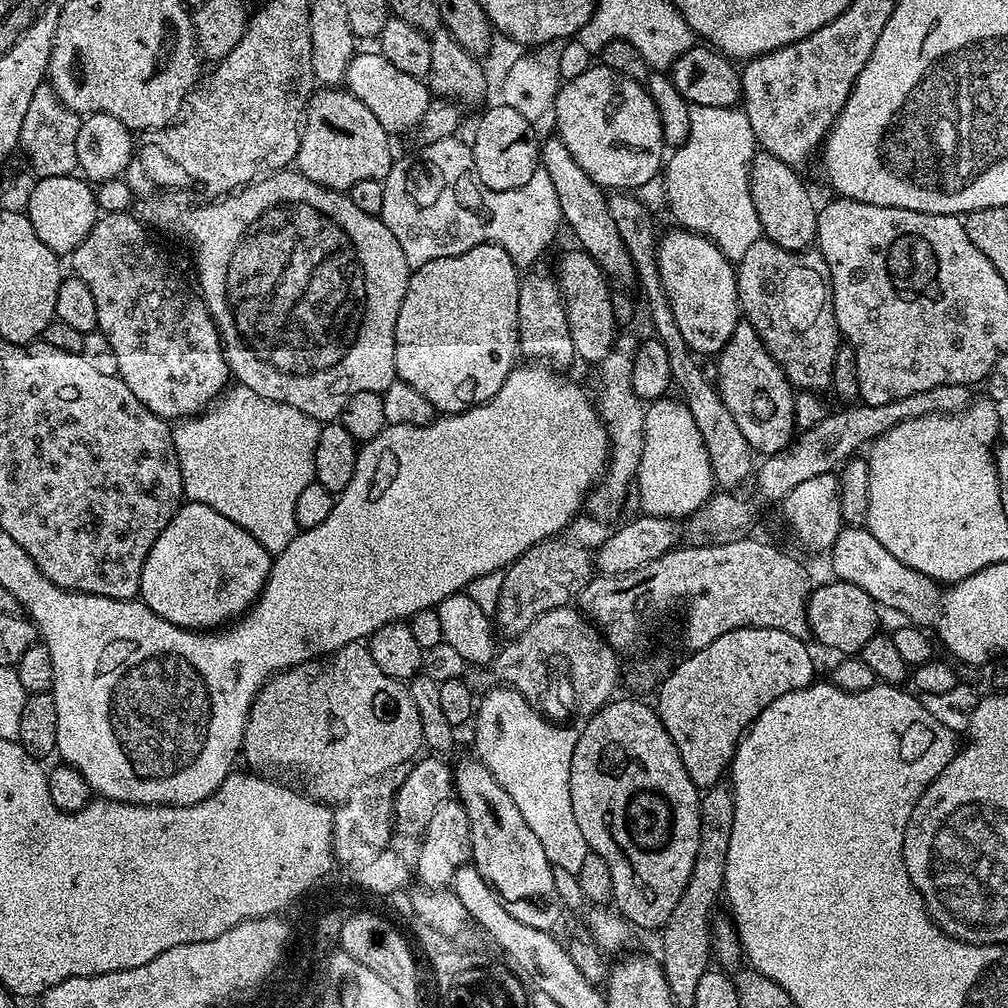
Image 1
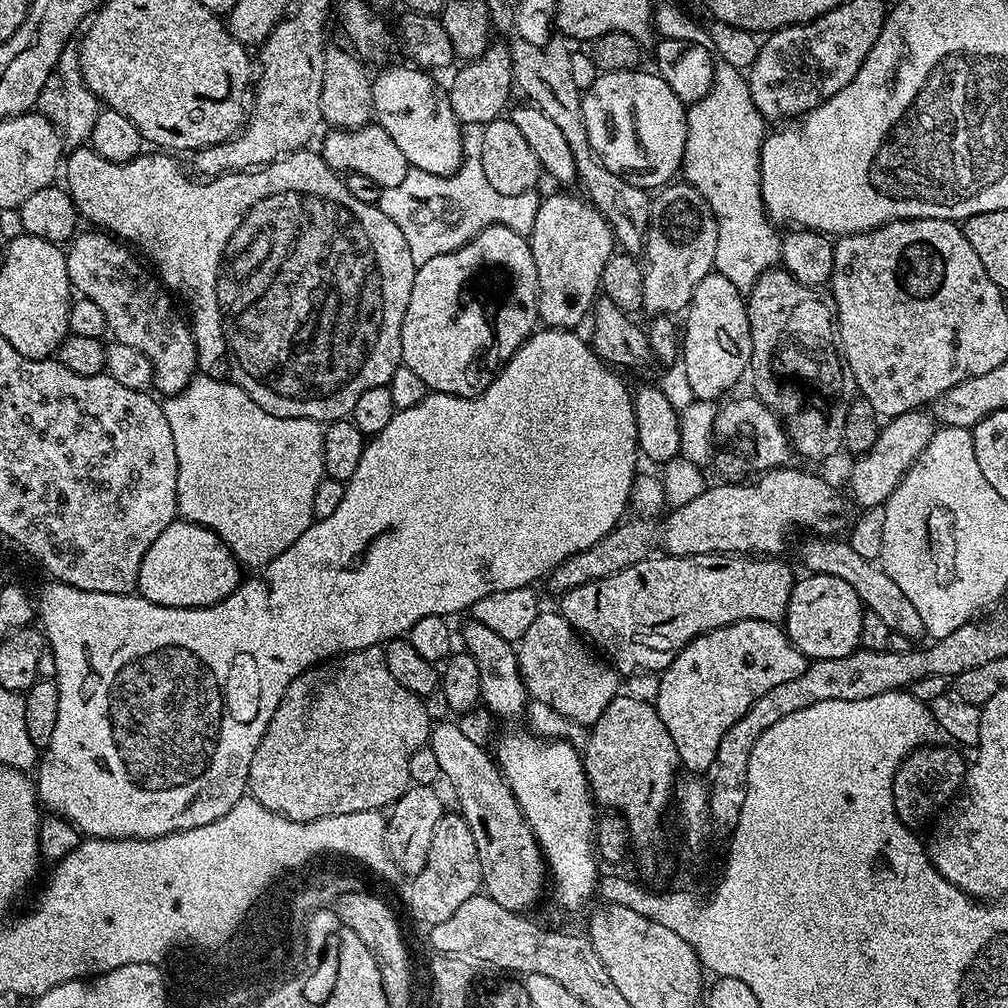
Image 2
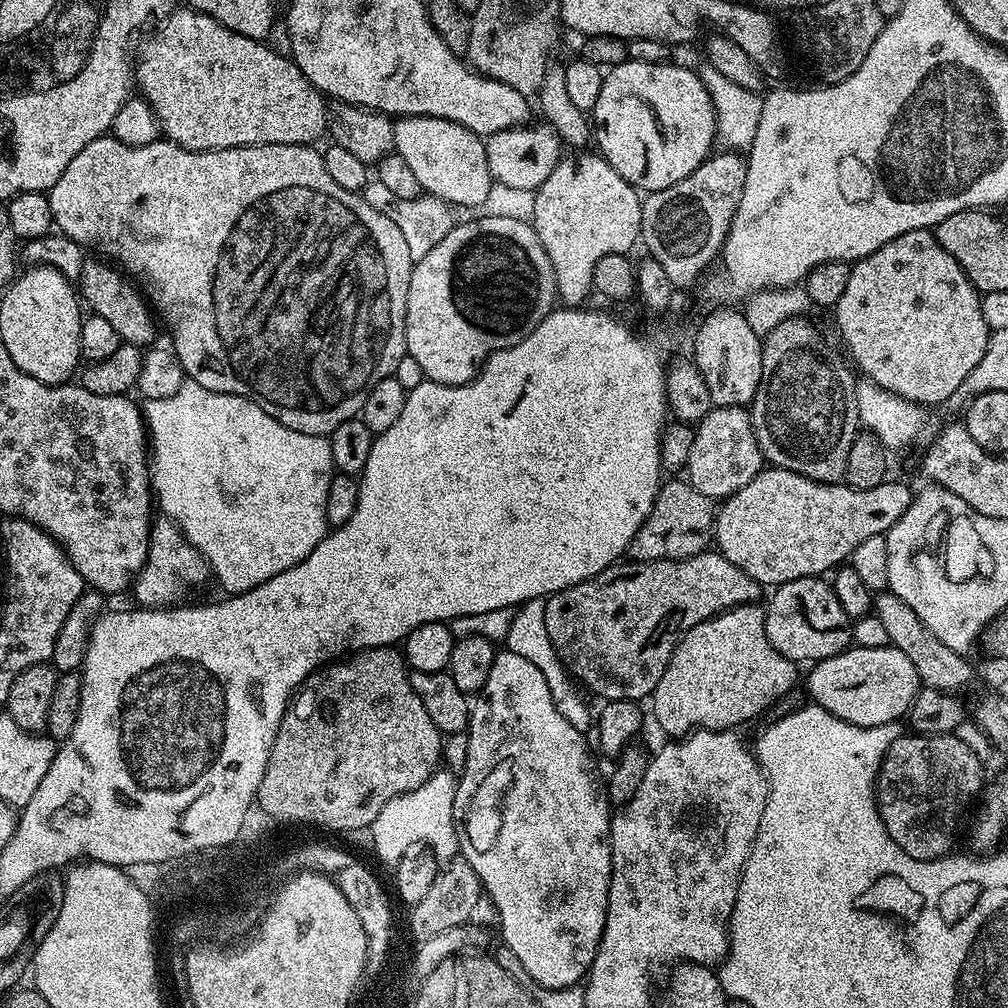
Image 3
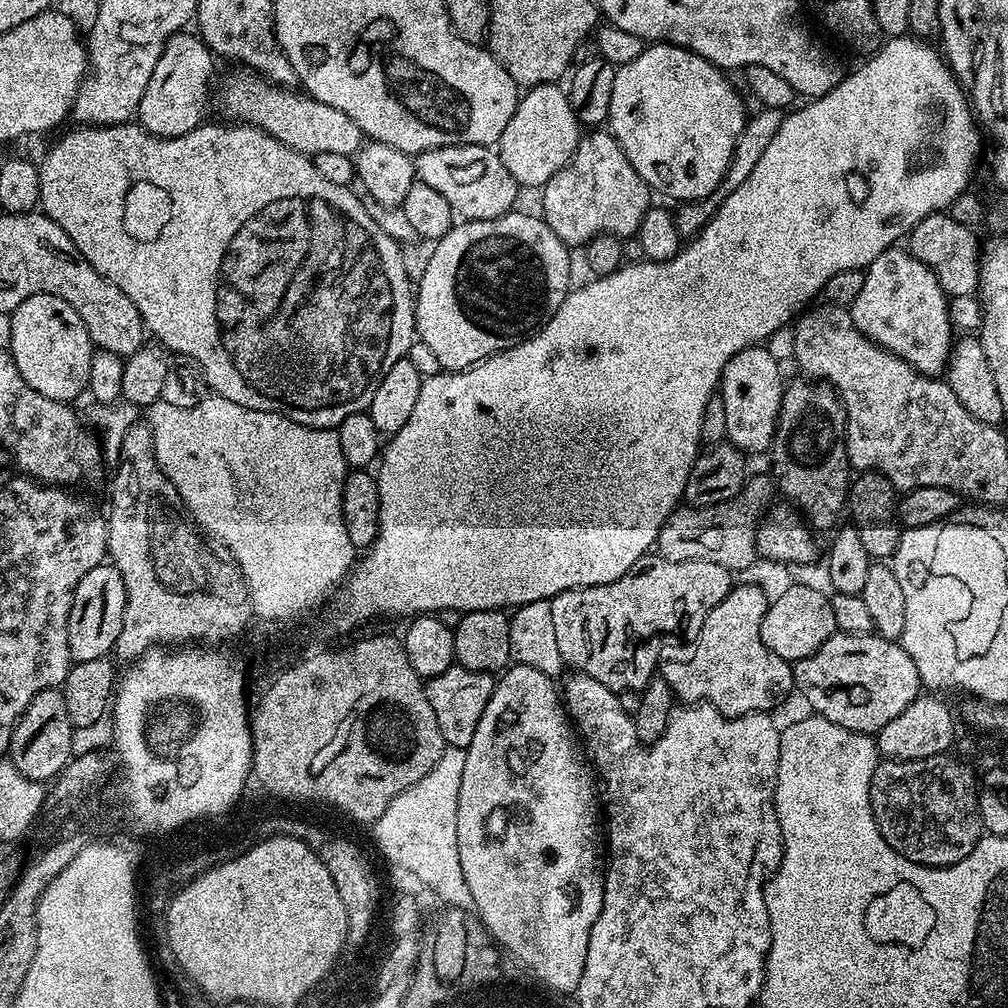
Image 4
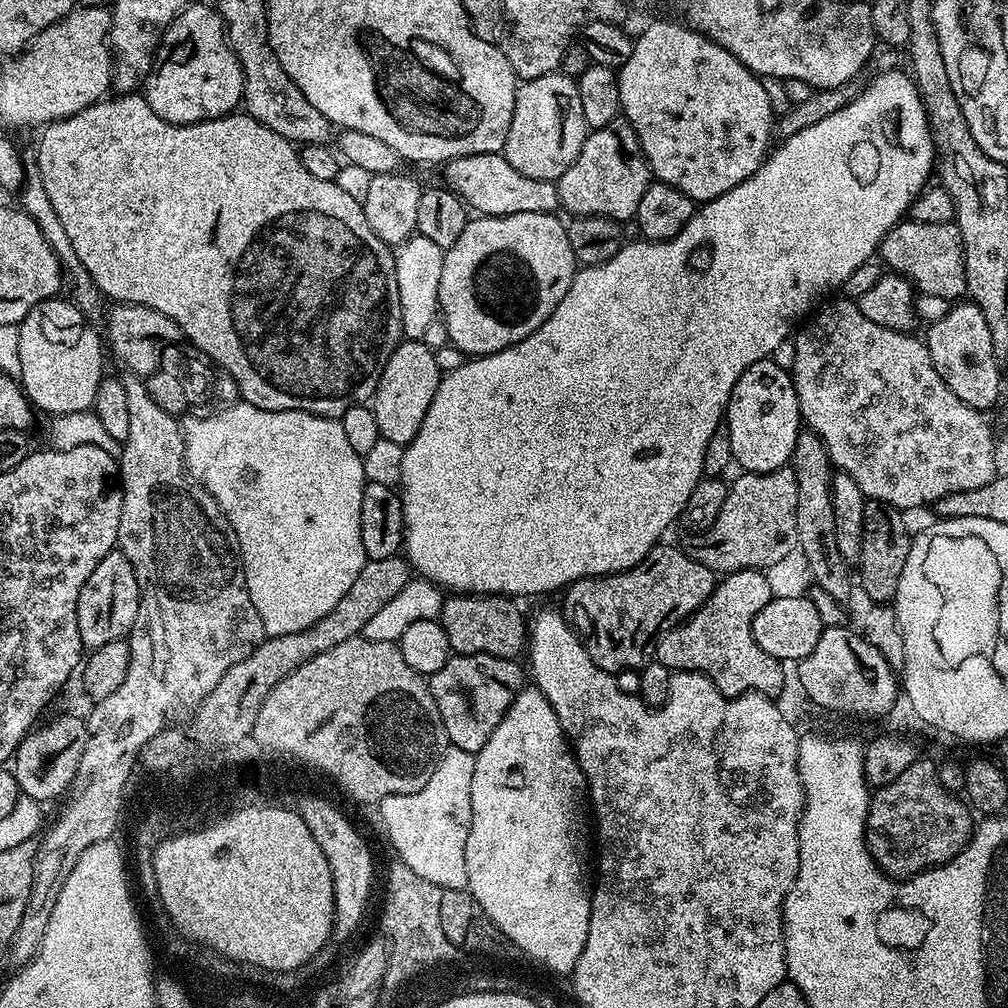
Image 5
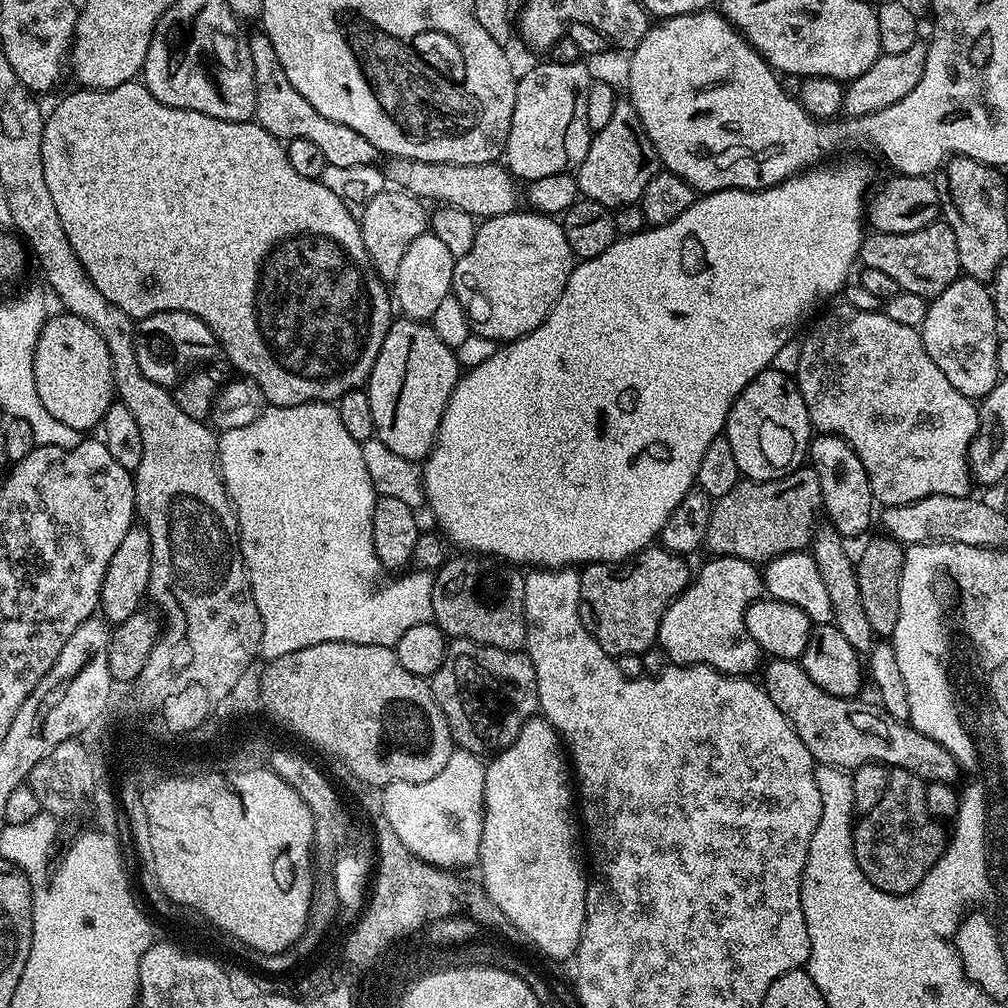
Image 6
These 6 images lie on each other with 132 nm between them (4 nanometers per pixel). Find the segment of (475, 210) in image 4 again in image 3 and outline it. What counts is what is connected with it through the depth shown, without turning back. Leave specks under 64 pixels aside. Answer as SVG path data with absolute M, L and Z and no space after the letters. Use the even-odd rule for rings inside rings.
M401 116L393 123L393 146L395 155L401 156L406 166L414 170L414 178L418 178L421 189L427 195L442 198L450 206L461 204L464 208L476 208L487 202L494 189L490 166L486 162L485 141L458 122L433 116Z

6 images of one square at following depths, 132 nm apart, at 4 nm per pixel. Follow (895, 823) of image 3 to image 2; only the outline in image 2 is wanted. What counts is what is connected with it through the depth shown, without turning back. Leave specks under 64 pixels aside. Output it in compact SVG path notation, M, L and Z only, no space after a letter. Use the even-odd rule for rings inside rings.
M925 746L908 753L896 768L892 779L892 793L894 794L894 810L903 824L917 826L923 820L931 821L947 805L948 801L956 795L964 782L966 760L963 760L954 749L949 746Z

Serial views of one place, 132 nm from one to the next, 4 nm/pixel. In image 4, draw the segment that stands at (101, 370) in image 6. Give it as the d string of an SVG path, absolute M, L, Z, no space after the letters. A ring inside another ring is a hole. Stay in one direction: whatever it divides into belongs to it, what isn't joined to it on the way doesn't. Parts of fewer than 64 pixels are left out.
M34 294L30 298L26 298L26 302L22 302L22 306L13 310L10 320L12 320L12 325L8 328L6 348L14 358L18 374L22 374L24 381L34 390L38 390L38 394L46 394L46 398L65 402L75 401L75 396L80 391L83 393L87 389L94 345L82 318L78 318L74 306L62 302L62 298L57 296Z

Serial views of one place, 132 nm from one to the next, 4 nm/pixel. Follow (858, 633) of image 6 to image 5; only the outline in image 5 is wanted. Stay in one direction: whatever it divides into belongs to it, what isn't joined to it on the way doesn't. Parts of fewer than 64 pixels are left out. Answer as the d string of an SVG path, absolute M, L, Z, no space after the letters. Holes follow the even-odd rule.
M811 430L801 431L792 451L790 466L798 482L798 538L799 550L806 556L815 587L839 602L847 602L852 596L852 580L848 577L849 561L838 554L838 542L834 538L834 506L832 505L832 477L834 465L828 458L826 446Z

